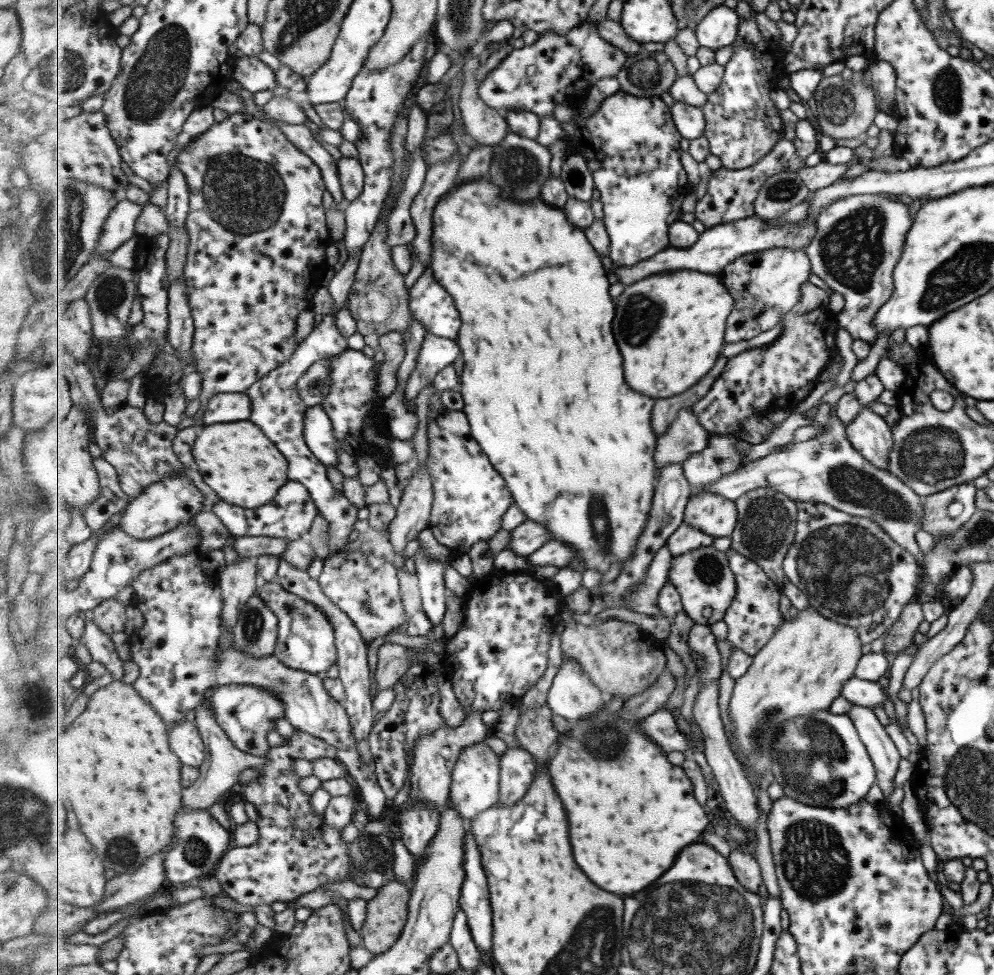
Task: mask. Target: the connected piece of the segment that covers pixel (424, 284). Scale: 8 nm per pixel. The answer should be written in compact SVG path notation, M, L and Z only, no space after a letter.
M429 266L410 288L410 311L427 333L459 338L461 314L453 295L440 283Z

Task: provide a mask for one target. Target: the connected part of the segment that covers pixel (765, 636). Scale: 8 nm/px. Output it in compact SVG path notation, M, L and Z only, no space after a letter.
M729 548L726 553L730 559L731 570L734 570L738 581L738 594L724 618L729 627L727 640L736 648L755 656L786 621L779 612L782 588L763 572L763 567L754 559L743 556L733 548Z

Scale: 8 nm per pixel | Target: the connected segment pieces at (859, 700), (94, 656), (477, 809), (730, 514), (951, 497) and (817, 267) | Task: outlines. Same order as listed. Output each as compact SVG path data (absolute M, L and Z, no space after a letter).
M851 678L842 686L841 695L850 704L865 706L873 709L875 706L882 707L883 702L891 697L886 694L885 682L869 682L859 678Z
M87 618L83 636L75 641L75 652L83 657L102 663L107 671L113 675L114 681L123 680L125 666L119 658L111 635L103 632L97 623Z
M481 742L462 750L458 764L454 766L450 802L462 814L463 822L468 828L472 820L483 811L498 804L500 797L501 756L495 754L488 744Z
M713 493L692 496L686 506L684 523L713 538L731 538L738 526L737 502Z
M965 482L920 497L923 507L921 531L930 535L939 535L939 541L951 537L964 522L969 520L977 508L974 505L976 490L972 482Z
M877 194L855 195L839 198L838 201L827 205L819 212L815 223L816 233L814 241L806 247L812 264L812 272L816 280L825 284L831 291L838 292L844 298L843 308L835 318L839 328L849 332L852 339L865 341L869 347L876 339L874 316L879 307L891 296L892 270L902 253L904 234L912 223L907 214L907 204L901 203L901 198L895 196L894 201Z

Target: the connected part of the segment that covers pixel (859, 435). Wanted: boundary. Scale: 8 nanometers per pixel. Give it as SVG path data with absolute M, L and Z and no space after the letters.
M871 404L861 406L857 416L845 427L845 437L850 445L863 455L867 463L877 469L887 469L887 453L892 440L884 418L871 410Z

